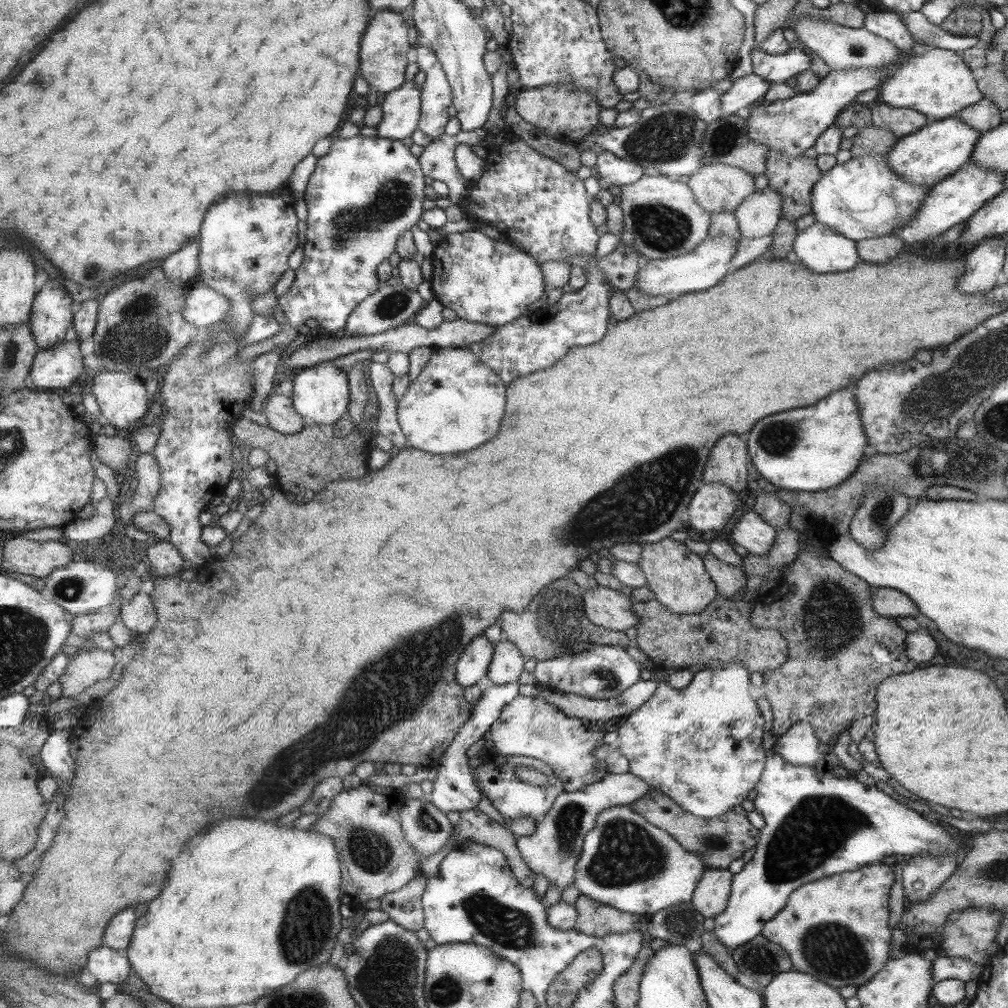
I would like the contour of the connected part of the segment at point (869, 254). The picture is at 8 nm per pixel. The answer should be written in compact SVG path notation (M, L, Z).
M893 234L856 240L854 243L860 261L877 264L886 263L905 248L902 240Z

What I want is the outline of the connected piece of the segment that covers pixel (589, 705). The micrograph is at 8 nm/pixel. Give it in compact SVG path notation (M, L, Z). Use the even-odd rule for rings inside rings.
M651 678L638 680L620 695L610 699L599 700L589 697L582 697L571 693L564 693L558 690L542 688L539 698L549 701L549 704L557 705L561 712L569 716L576 716L578 719L593 722L595 720L617 720L629 716L637 710L657 688L658 681Z

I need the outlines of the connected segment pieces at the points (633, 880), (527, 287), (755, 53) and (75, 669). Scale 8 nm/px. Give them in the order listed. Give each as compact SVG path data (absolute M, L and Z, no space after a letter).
M628 805L611 806L598 814L596 826L584 836L583 850L576 862L573 887L580 895L620 912L648 917L675 904L689 904L695 887L707 869L695 852L681 848L669 833L649 824Z
M471 229L461 233L444 234L430 254L432 275L430 280L434 299L450 308L459 319L498 327L512 323L525 314L528 306L539 298L544 289L544 275L529 256L511 248L509 242L495 242L487 238L487 231Z
M793 46L784 54L767 54L760 49L751 50L751 70L765 82L783 82L808 69L811 56L802 47Z
M95 647L89 651L76 653L65 675L60 679L63 696L67 698L79 696L85 690L89 690L93 684L111 678L115 666L117 666L117 658L111 651Z

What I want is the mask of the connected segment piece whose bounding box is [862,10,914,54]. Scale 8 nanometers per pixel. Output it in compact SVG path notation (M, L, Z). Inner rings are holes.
M871 11L864 14L862 27L871 34L891 42L901 54L913 47L914 41L898 18L897 13L887 11Z

